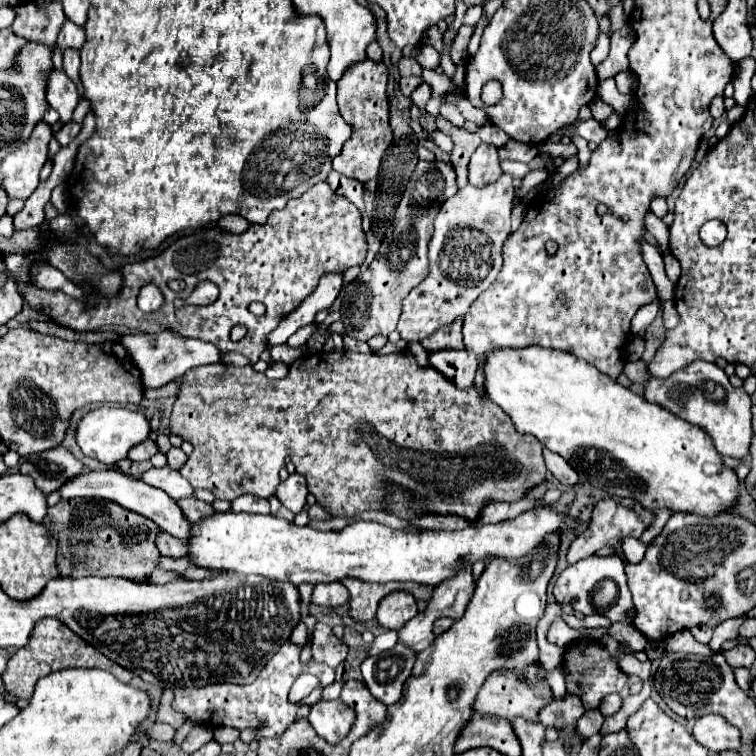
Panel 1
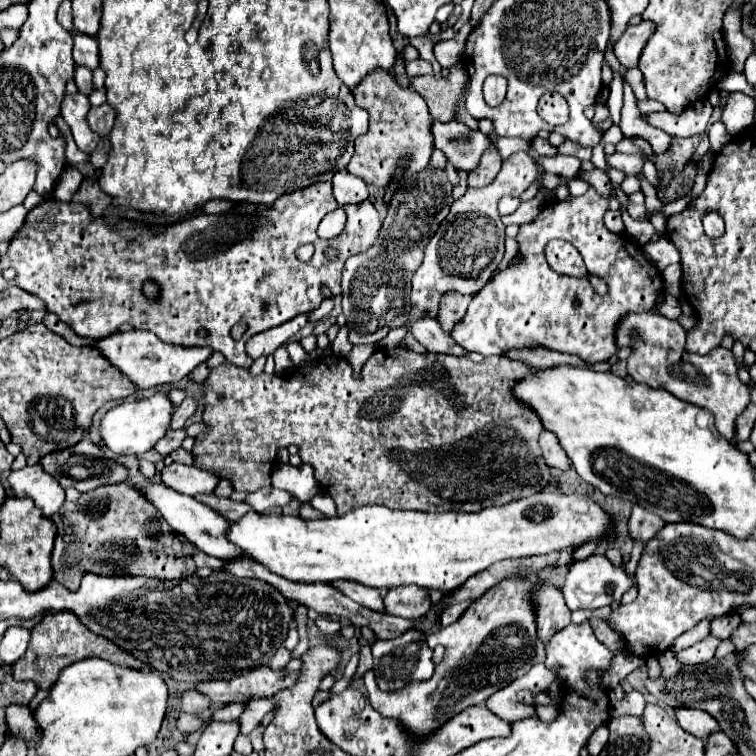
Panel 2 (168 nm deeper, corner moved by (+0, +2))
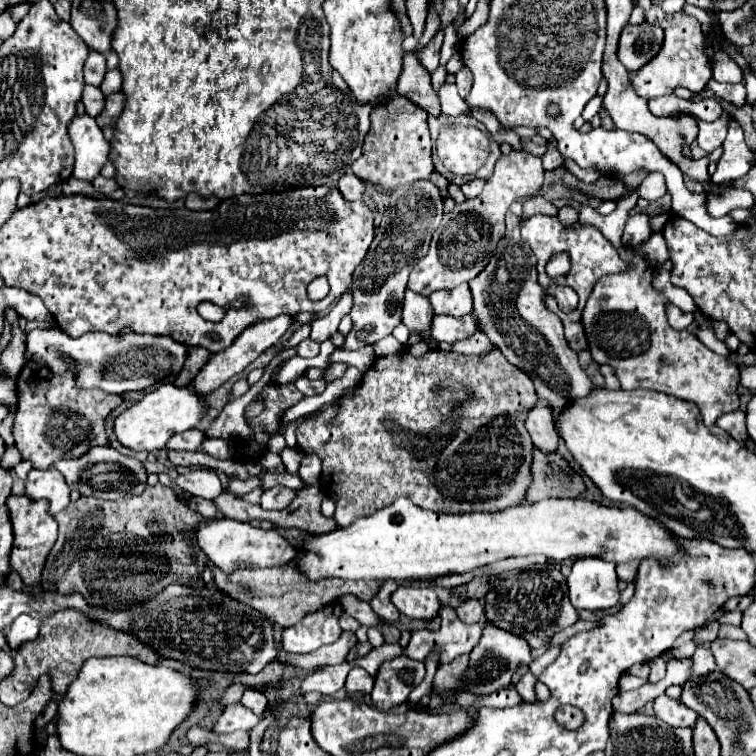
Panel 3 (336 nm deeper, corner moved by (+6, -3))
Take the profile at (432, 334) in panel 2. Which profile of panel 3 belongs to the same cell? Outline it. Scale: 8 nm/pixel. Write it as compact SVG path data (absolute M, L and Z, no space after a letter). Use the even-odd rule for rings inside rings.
M406 290L404 306L402 306L402 322L412 332L420 332L424 336L424 342L430 344L430 348L438 348L438 342L434 342L428 334L428 324L430 324L432 316L434 316L434 312L432 312L428 298L422 294L416 294L412 290Z

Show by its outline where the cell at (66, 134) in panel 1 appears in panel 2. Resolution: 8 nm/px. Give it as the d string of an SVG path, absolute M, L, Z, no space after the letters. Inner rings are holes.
M108 103L100 105L100 107L92 107L86 115L86 121L90 125L90 129L94 133L98 133L100 137L106 137L114 125L114 113L112 107Z

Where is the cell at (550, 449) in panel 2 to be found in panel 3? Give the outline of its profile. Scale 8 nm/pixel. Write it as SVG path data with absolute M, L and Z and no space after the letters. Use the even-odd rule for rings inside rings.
M538 398L534 408L526 416L526 430L532 436L532 442L542 452L554 452L558 448L558 432L554 426L552 408L546 404L546 400Z

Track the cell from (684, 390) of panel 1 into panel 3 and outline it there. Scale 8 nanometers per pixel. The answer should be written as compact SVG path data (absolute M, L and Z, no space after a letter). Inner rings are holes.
M622 246L618 248L618 254L632 268L598 278L582 312L582 326L588 340L588 350L594 362L612 366L616 378L620 380L622 390L646 388L646 390L656 390L656 392L664 392L664 394L694 402L700 408L704 424L714 426L718 416L738 410L738 392L736 392L736 386L740 382L738 366L732 362L726 362L726 356L718 356L712 350L708 350L698 340L696 334L690 334L688 330L682 330L682 332L674 330L666 318L666 306L670 302L662 292L658 292L652 286L652 278L656 270L650 266L648 260L638 256L634 248Z

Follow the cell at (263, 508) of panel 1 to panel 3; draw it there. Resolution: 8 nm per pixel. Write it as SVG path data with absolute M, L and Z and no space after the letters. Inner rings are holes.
M274 486L274 488L264 490L260 506L266 510L284 510L294 500L294 496L296 496L294 490L286 486Z

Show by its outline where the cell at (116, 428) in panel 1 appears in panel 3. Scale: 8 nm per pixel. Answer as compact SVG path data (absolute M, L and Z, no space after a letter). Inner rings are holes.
M164 382L156 386L152 392L148 392L140 402L136 402L124 414L120 414L116 418L114 430L118 440L126 448L156 452L162 450L174 434L196 428L198 422L206 416L206 412L208 412L208 404L204 396L194 392L190 386L174 386L172 382Z

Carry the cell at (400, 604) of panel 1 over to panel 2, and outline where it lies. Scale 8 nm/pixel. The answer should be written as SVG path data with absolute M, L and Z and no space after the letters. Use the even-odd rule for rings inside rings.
M416 585L393 587L384 597L384 611L402 619L420 619L428 609L428 591Z

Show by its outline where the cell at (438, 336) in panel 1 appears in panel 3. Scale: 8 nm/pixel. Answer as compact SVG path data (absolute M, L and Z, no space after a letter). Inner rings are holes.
M462 284L452 290L438 290L438 292L430 294L430 304L436 314L466 316L472 310L470 288L468 288L468 284Z

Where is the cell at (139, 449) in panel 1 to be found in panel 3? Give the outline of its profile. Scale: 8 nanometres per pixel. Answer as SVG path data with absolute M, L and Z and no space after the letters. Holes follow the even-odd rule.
M186 430L182 434L176 434L174 440L166 444L168 450L200 450L204 442L204 432L202 430Z

